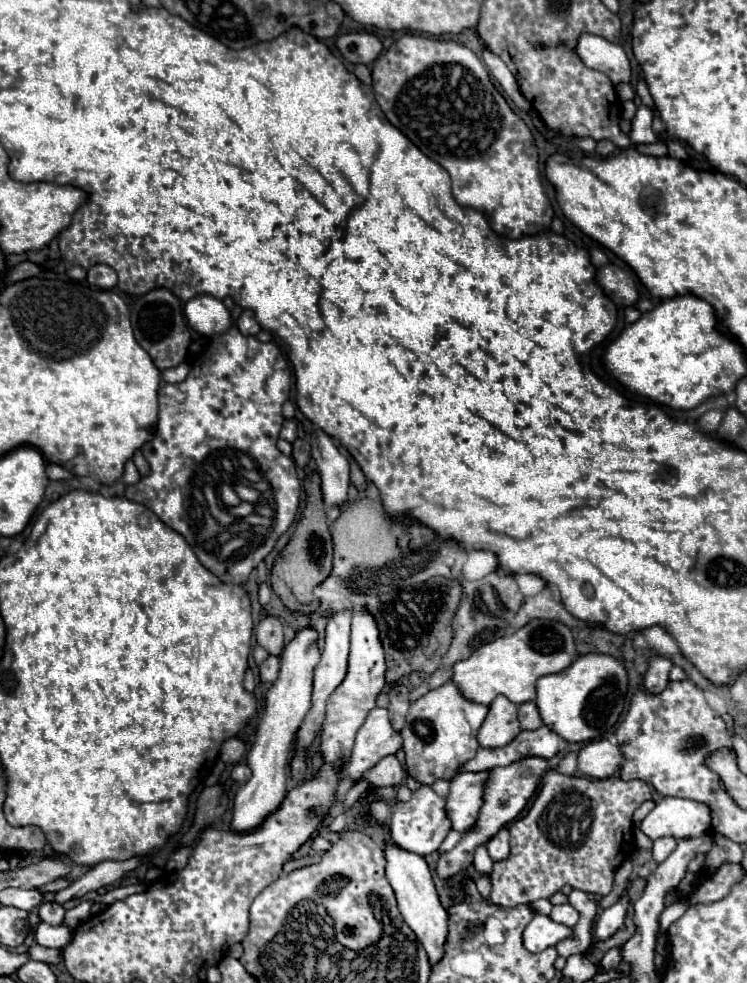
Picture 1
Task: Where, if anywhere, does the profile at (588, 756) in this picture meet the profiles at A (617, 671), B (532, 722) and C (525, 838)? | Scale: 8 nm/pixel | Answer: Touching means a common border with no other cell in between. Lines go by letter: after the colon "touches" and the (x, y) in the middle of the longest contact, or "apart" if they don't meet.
A: touches (594, 739)
B: apart
C: touches (596, 778)

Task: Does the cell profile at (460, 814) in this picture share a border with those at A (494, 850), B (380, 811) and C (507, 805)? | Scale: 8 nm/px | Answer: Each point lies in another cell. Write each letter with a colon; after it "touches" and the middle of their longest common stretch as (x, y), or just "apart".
A: apart
B: apart
C: touches (481, 804)

